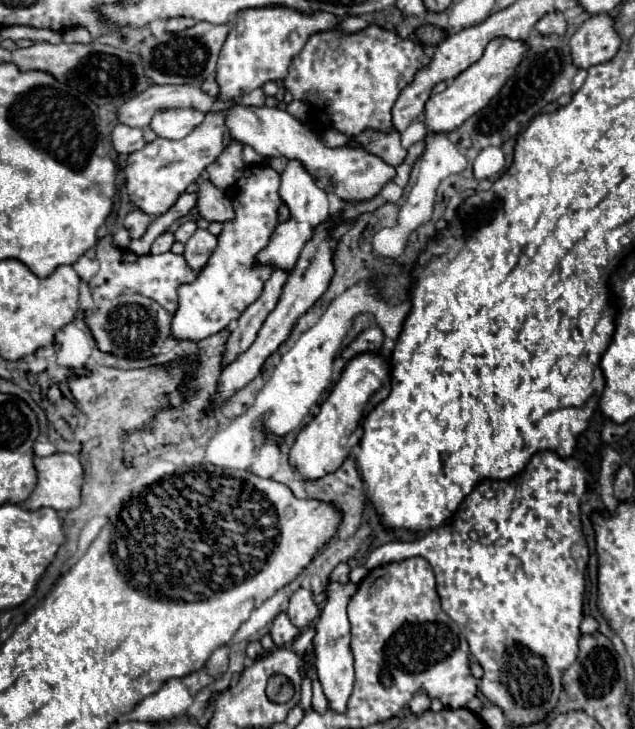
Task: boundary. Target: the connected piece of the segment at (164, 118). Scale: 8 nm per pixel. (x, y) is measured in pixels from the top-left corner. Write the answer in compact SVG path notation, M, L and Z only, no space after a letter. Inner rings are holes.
M168 109L154 115L150 129L164 139L184 139L206 115L194 109Z

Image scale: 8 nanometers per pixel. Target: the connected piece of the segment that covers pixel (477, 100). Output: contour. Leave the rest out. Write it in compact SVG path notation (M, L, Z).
M498 37L492 39L486 49L484 55L472 63L466 71L462 71L452 85L446 87L446 91L432 95L426 101L424 107L424 125L428 129L428 133L448 133L458 129L468 117L472 117L474 113L478 113L480 109L484 109L490 99L494 95L498 95L498 91L504 87L506 79L510 79L510 75L514 75L518 63L522 63L522 59L526 57L526 43L524 41L514 41L514 39L506 39L506 37Z

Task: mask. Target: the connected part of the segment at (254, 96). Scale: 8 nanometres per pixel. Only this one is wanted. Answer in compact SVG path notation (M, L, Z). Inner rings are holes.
M254 89L252 93L244 93L242 95L242 105L262 107L264 105L264 93L262 93L262 89Z

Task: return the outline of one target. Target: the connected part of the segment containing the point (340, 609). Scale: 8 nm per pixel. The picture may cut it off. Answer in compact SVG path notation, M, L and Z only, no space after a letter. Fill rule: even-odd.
M330 583L326 587L328 599L326 605L320 613L320 619L316 623L316 637L314 637L314 657L316 657L316 671L318 671L318 681L322 683L324 695L328 699L328 705L332 711L346 711L350 691L354 687L354 667L352 667L352 653L350 653L350 623L346 617L346 605L350 597L356 593L356 585L346 583Z

